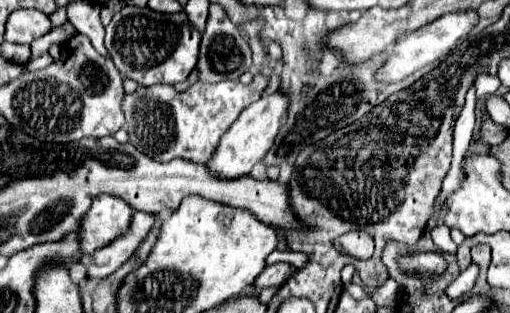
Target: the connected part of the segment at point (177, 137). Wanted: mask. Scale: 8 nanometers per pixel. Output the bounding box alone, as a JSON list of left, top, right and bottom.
[122,76,268,164]

